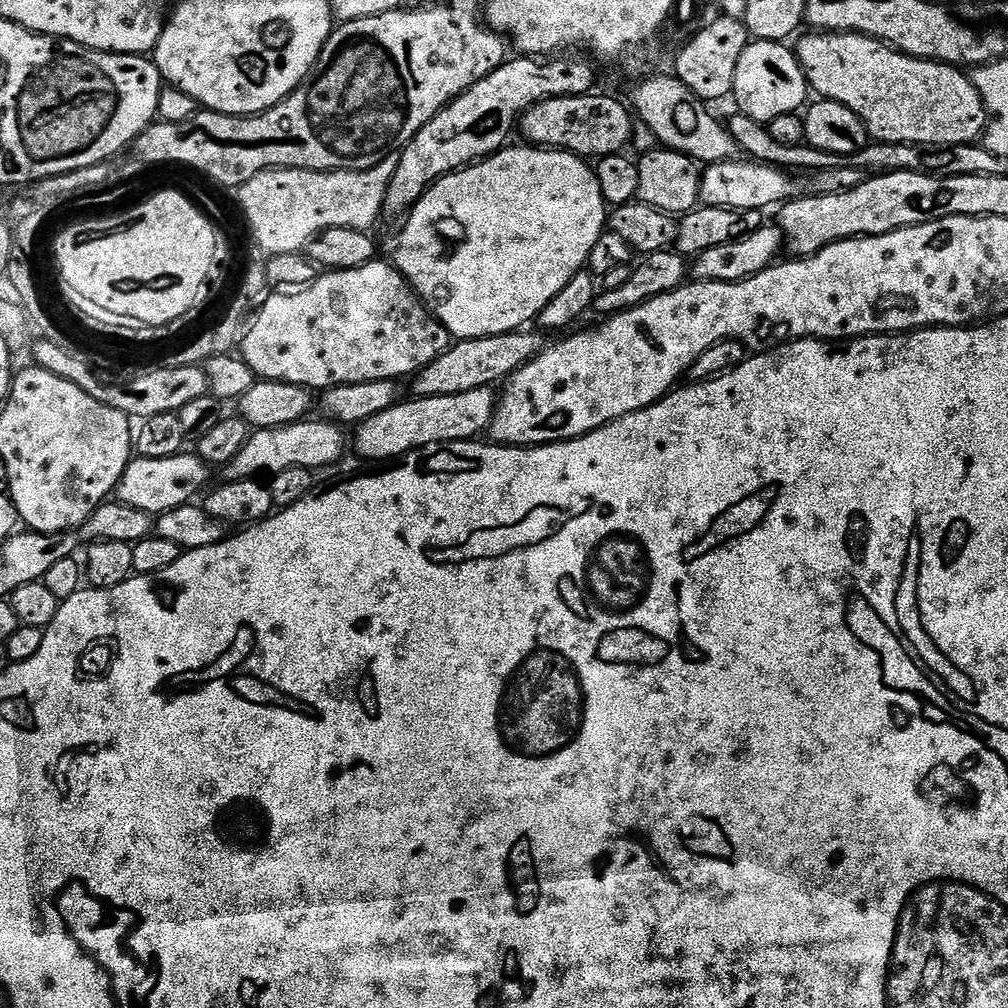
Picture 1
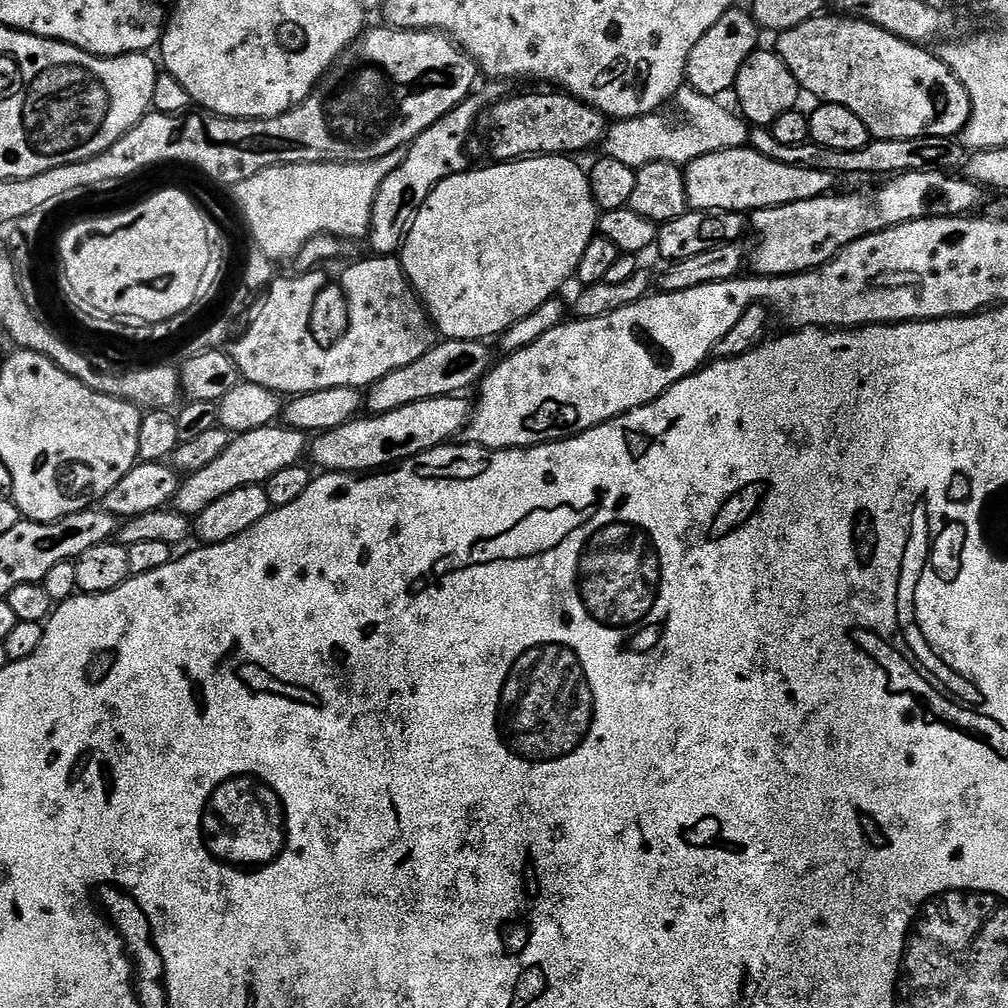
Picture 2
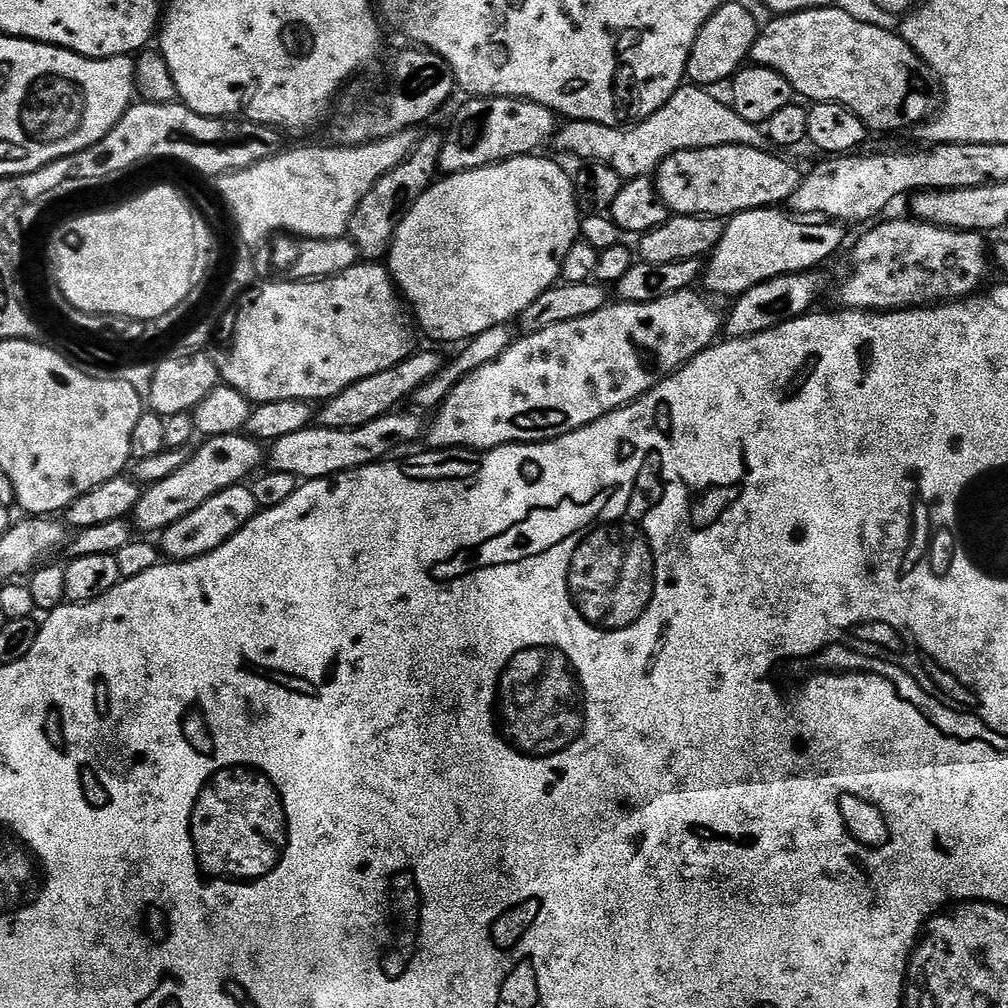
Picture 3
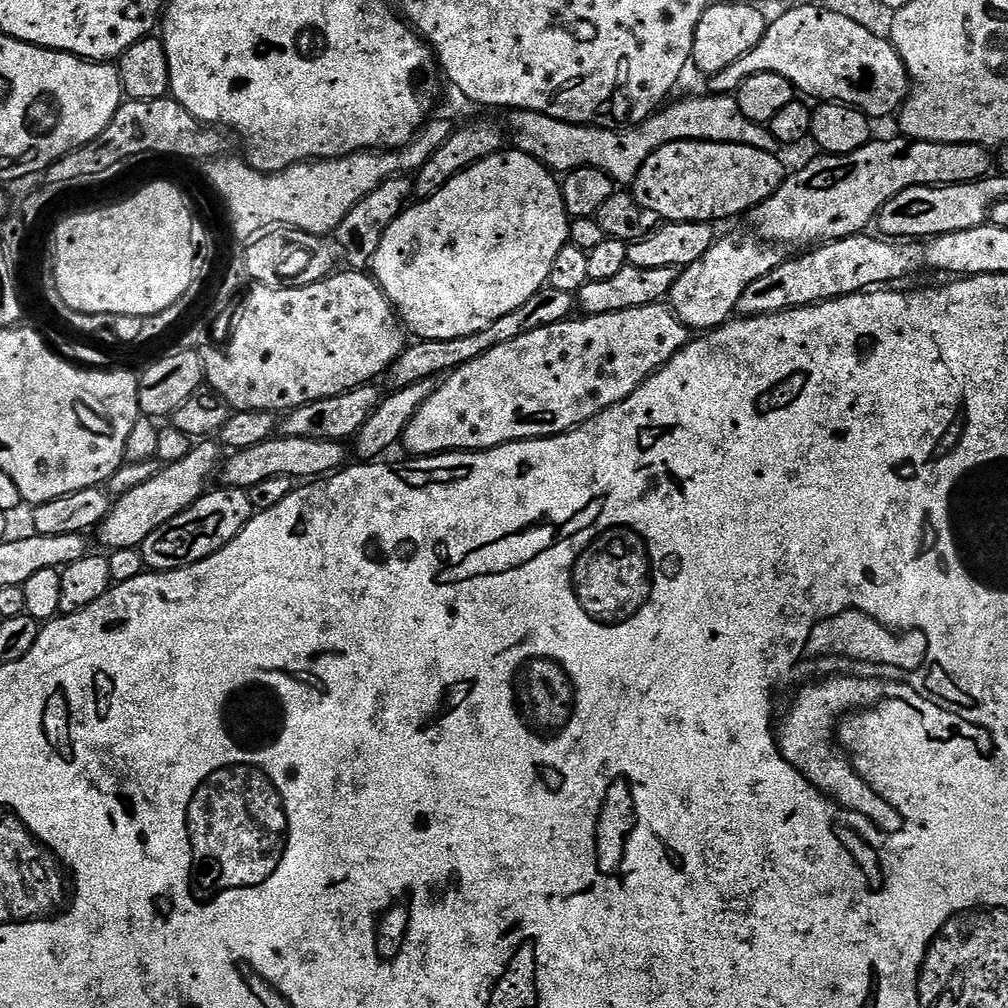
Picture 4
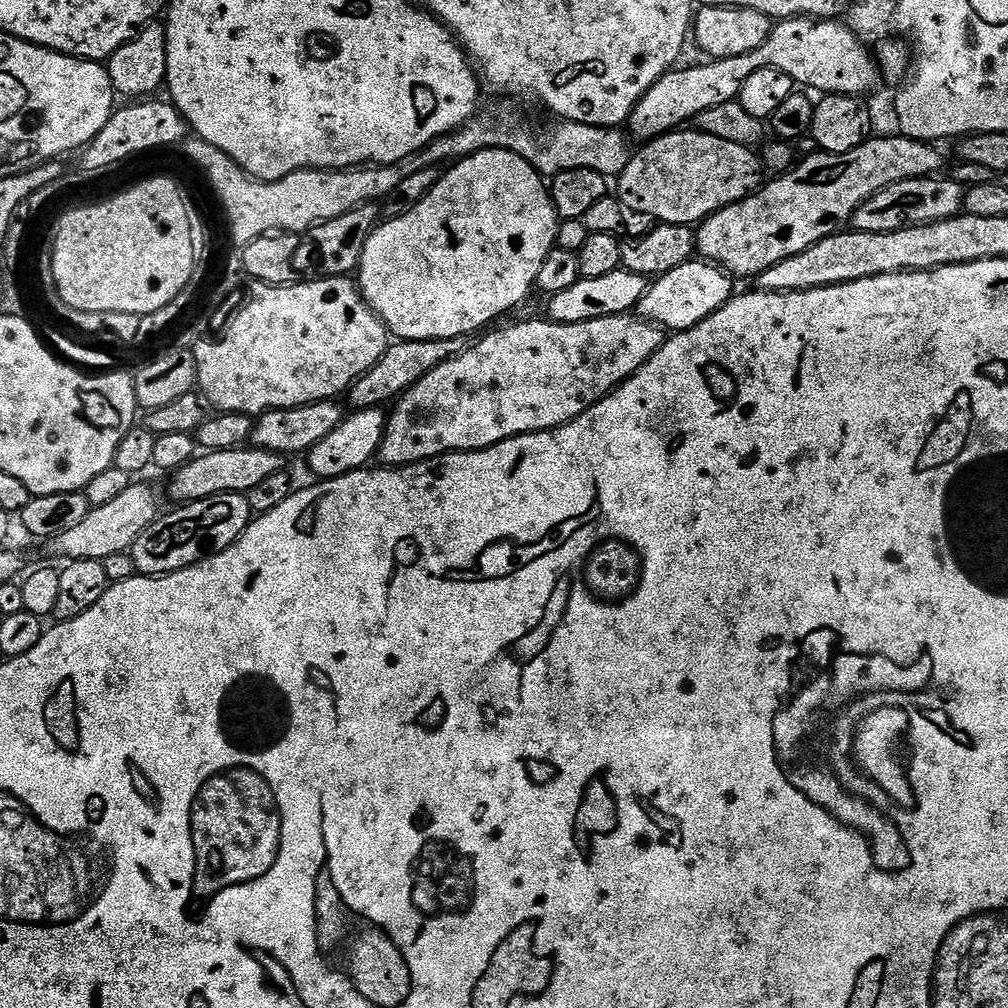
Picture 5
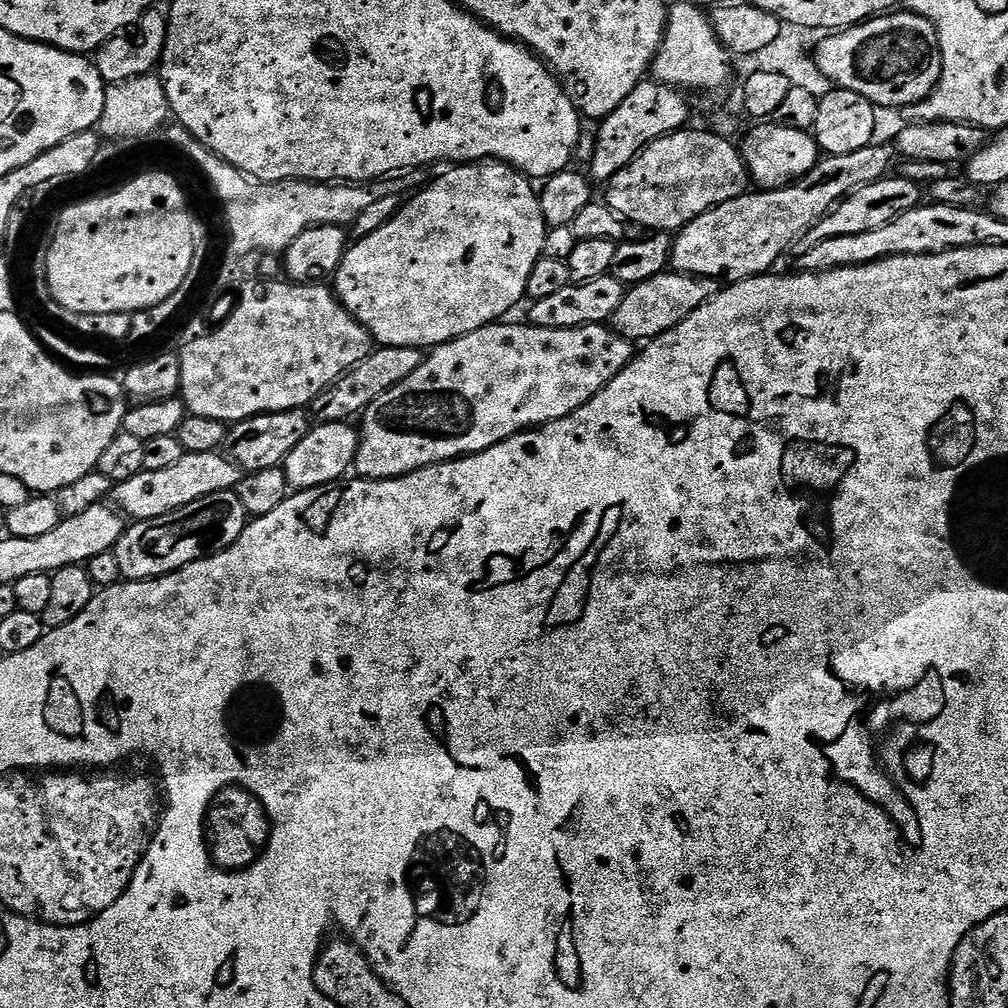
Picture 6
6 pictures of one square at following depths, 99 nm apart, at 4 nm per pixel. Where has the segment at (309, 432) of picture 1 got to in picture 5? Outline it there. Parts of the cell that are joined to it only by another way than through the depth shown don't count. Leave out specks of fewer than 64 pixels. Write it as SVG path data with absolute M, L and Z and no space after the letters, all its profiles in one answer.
M140 482L129 483L128 488L122 490L118 498L106 502L106 506L89 507L86 518L59 536L54 547L68 560L104 561L110 554L129 551L138 534L142 534L142 530L146 530L162 512L155 490L136 483Z

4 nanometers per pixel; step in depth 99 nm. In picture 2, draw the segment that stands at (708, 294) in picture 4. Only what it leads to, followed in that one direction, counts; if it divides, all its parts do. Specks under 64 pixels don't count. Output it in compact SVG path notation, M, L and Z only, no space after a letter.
M902 172L885 179L877 188L868 188L865 192L844 192L841 196L829 194L810 198L806 202L794 202L786 206L760 208L751 213L750 228L756 231L756 245L750 248L750 268L757 277L797 276L799 272L810 272L820 268L829 260L834 260L840 251L856 240L870 234L878 234L887 228L899 224L909 224L915 220L933 220L947 216L967 217L986 196L985 189L973 180L965 180L956 174L947 172Z

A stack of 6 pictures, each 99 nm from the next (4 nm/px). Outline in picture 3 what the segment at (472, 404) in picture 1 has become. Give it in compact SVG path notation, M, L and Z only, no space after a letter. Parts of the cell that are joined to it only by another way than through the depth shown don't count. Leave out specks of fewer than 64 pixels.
M404 411L389 412L387 416L378 418L366 426L350 430L330 430L319 426L303 428L298 430L298 434L271 441L266 452L267 463L271 471L294 474L302 482L336 476L340 472L349 472L367 464L377 463L391 457L395 448L400 448L403 444L412 444L419 436L421 439L422 424L420 428L419 418Z

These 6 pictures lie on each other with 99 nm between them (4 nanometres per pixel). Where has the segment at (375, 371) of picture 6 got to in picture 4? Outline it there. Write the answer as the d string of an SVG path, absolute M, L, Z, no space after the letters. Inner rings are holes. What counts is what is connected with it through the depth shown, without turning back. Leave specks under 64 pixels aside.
M547 286L540 288L534 298L530 298L518 310L510 310L494 322L486 330L477 330L474 334L466 334L466 338L446 338L445 340L421 340L416 344L409 343L398 354L398 358L388 367L386 381L389 389L395 390L414 386L414 382L422 382L426 378L440 378L462 367L466 362L474 362L486 350L494 350L494 346L502 346L502 342L514 342L514 338L522 338L522 334L530 334L530 330L542 330L542 326L554 326L569 319L577 307L578 300L573 293L563 290L554 290ZM573 308L573 312L572 312Z

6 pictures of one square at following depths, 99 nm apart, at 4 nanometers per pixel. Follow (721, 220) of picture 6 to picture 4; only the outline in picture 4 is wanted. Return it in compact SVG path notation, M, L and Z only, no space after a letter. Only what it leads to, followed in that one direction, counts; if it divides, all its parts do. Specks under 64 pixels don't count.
M873 138L868 141L866 146L862 146L858 150L854 150L845 156L830 156L827 154L817 155L817 160L809 162L805 168L800 168L796 173L785 175L782 186L778 186L778 190L774 190L774 194L770 194L770 198L766 198L766 202L762 202L757 208L753 208L750 213L752 219L751 231L759 236L762 240L767 240L777 246L789 246L788 244L804 244L800 246L808 246L813 242L827 242L829 240L841 240L847 236L859 236L865 231L867 224L871 225L876 217L880 215L880 208L886 206L886 202L890 202L890 198L894 198L894 194L902 194L902 190L913 188L914 186L935 186L937 184L969 184L975 180L982 180L989 175L994 168L994 160L988 157L989 149L983 144L939 144L938 142L922 142L921 140L909 140L907 138L895 138L896 140L879 140Z

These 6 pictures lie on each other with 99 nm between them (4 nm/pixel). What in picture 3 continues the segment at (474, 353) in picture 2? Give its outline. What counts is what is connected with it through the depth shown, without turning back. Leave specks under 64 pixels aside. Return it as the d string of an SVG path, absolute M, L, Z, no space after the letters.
M413 351L398 366L390 366L390 370L382 370L382 374L370 374L370 378L362 378L362 382L354 382L354 386L346 386L346 390L323 401L315 413L314 420L321 428L330 430L350 430L358 426L366 426L378 418L397 411L403 400L411 401L415 397L418 386L430 382L434 374L442 367L442 360L436 352Z

